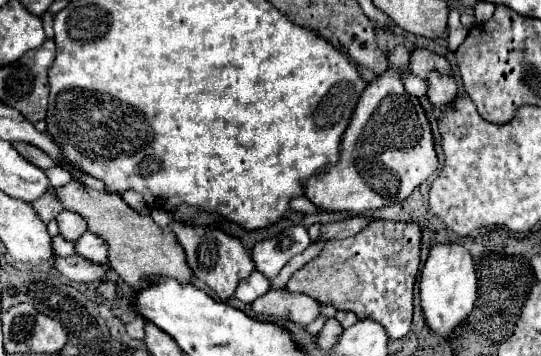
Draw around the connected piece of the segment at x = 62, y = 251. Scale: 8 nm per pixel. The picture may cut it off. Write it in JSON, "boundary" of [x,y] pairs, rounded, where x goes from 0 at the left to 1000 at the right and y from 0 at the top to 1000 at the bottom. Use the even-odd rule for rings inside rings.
{"boundary":[[[100,663],[96,669],[96,702],[107,713],[107,719],[133,719],[133,680],[118,674],[115,663]]]}

